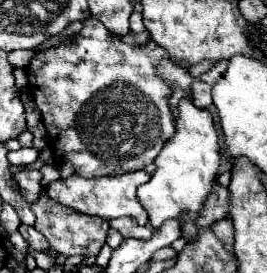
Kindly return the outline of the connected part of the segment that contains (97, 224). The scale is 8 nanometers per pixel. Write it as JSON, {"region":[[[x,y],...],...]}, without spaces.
{"region":[[[39,200],[37,204],[31,204],[31,210],[37,216],[35,228],[47,238],[49,246],[53,250],[57,250],[59,254],[65,254],[65,256],[77,256],[77,254],[89,256],[89,254],[93,254],[93,256],[97,256],[105,244],[105,236],[110,228],[109,222],[105,218],[82,214],[69,210],[69,208],[61,208],[61,204],[47,202],[47,200]]]}

